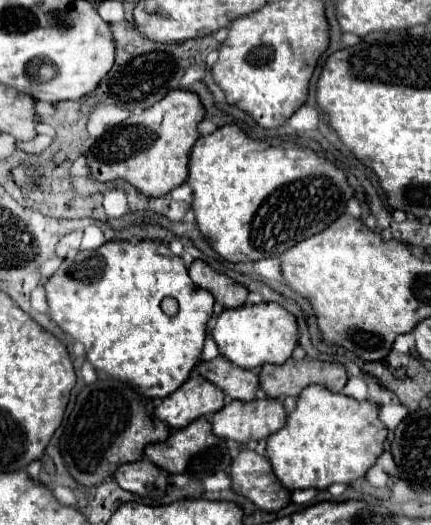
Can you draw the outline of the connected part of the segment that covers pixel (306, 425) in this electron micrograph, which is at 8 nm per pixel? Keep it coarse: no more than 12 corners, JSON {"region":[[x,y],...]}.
{"region":[[306,387],[268,459],[290,491],[368,473],[378,405]]}

